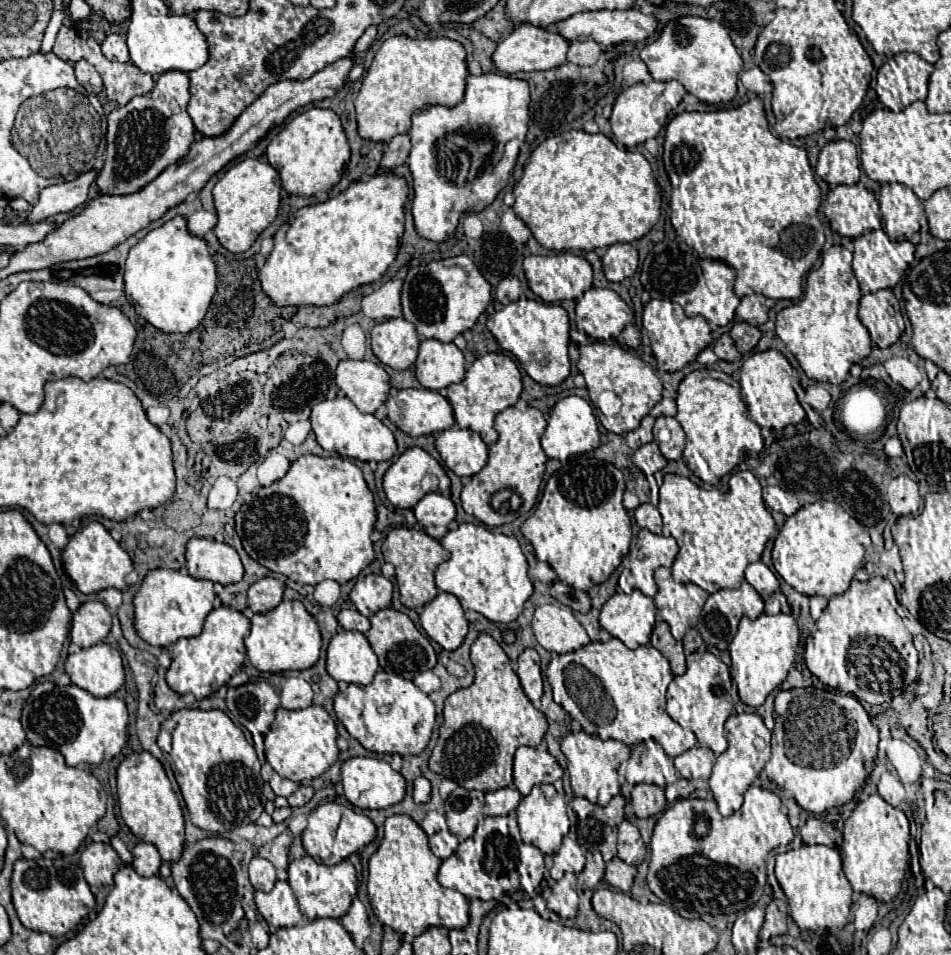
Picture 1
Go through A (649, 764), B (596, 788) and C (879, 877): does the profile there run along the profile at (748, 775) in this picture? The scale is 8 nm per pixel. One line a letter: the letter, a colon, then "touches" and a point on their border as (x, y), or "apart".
A: apart
B: apart
C: apart

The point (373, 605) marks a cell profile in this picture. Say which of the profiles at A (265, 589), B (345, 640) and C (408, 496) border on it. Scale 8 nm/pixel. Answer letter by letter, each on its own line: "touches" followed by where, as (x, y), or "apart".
A: apart
B: apart
C: apart

